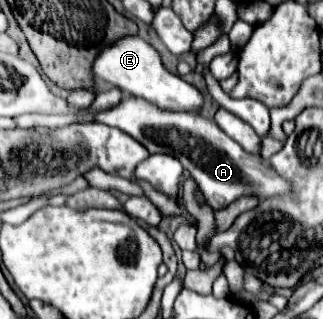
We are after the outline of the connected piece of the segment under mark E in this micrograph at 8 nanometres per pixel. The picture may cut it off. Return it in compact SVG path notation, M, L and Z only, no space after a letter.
M130 35L124 39L118 39L116 43L112 43L112 47L106 47L104 51L100 51L100 57L94 59L92 63L92 73L122 89L128 95L134 97L142 97L148 103L158 105L160 109L168 109L168 111L198 111L202 105L202 95L196 87L192 87L190 83L182 81L180 77L172 75L162 63L160 63L160 55L158 51L148 45L146 41L142 41L138 35Z

